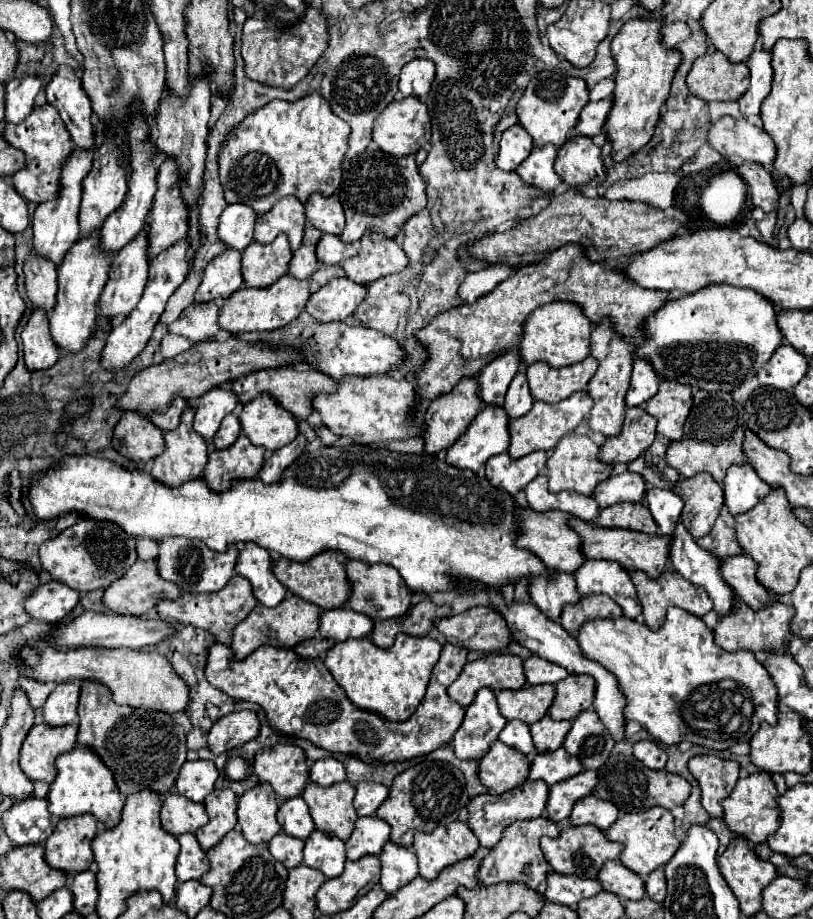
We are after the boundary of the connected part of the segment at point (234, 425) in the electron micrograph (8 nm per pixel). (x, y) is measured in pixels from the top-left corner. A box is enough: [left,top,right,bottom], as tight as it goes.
[214,415,242,449]

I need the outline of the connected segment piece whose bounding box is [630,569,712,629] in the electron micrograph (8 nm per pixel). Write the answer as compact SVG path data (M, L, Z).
M668 569L664 571L658 579L650 579L644 571L632 571L630 573L630 579L638 591L638 601L642 605L642 617L644 617L644 623L650 627L650 629L658 629L666 617L666 607L668 605L674 605L674 607L680 607L696 617L704 617L708 611L712 611L712 599L708 597L708 593L696 585L692 585L690 581L686 581L680 573Z

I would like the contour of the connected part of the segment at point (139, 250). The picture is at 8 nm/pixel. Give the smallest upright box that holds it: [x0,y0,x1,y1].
[100,229,150,317]

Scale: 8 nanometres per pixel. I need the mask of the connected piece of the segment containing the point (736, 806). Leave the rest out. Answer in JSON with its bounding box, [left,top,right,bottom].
[722,771,780,843]

